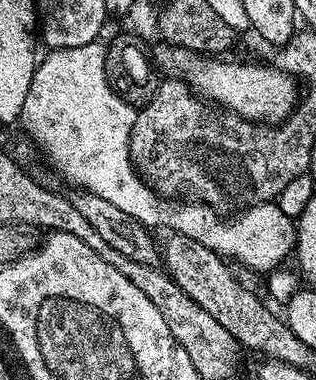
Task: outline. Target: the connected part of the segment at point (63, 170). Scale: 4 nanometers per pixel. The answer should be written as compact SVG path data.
M104 41L91 44L79 44L79 48L63 48L49 50L38 61L36 70L31 76L31 88L27 88L27 100L23 100L20 125L25 125L28 137L49 157L49 162L74 187L89 190L95 196L103 196L110 204L115 204L122 212L127 212L135 220L150 228L168 228L187 236L191 240L199 240L203 248L211 248L211 252L220 254L234 263L242 262L255 270L268 272L278 269L285 257L294 253L297 245L297 227L292 217L288 218L277 207L276 201L261 202L257 206L242 209L234 218L224 218L220 209L207 206L203 202L192 200L177 201L157 193L144 178L138 174L129 155L131 132L137 119L137 110L122 100L111 88L105 71Z

